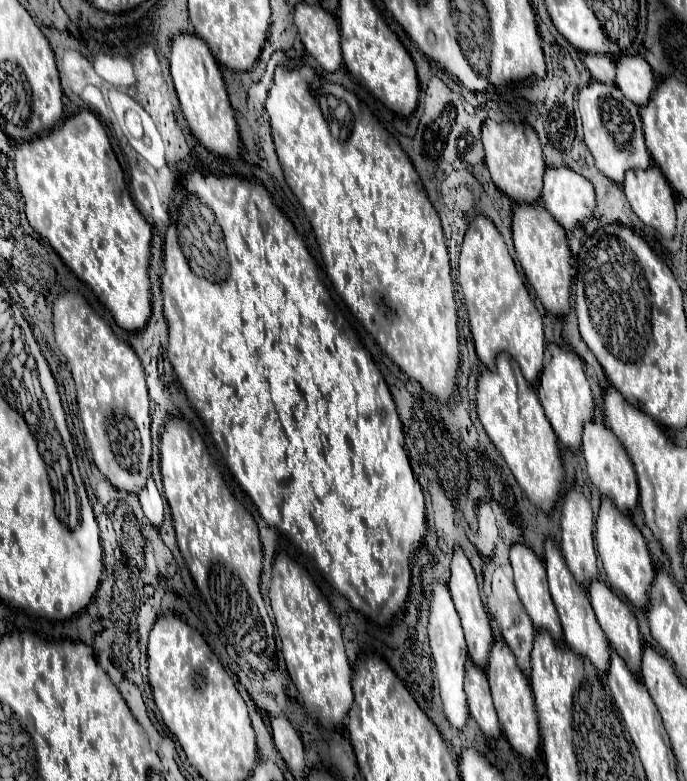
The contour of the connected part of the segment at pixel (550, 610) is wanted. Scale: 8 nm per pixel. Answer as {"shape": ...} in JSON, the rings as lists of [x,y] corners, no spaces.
{"shape":[[[516,543],[510,549],[510,563],[514,569],[514,583],[518,597],[526,613],[530,615],[534,627],[546,629],[554,641],[560,641],[562,627],[548,591],[546,569],[542,561],[534,555],[530,547]]]}

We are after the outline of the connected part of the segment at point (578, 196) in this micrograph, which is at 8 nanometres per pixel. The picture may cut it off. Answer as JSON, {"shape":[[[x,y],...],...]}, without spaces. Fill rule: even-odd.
{"shape":[[[548,167],[544,175],[542,203],[564,231],[572,233],[594,213],[594,187],[572,169]]]}

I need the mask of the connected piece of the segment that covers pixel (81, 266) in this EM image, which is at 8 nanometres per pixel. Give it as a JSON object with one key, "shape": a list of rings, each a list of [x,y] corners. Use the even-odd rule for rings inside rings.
{"shape":[[[80,111],[78,115],[68,117],[66,123],[58,125],[58,129],[21,142],[17,146],[14,165],[28,223],[48,239],[52,249],[74,271],[74,275],[94,291],[112,313],[118,327],[124,331],[144,329],[152,311],[152,285],[148,277],[152,227],[140,215],[128,193],[124,173],[112,153],[102,123],[90,111]]]}

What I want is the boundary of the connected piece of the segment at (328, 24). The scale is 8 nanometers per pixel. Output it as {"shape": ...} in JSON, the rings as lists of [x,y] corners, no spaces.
{"shape":[[[298,3],[294,9],[294,23],[304,49],[320,63],[320,67],[330,73],[340,69],[340,29],[336,19],[322,7]]]}

